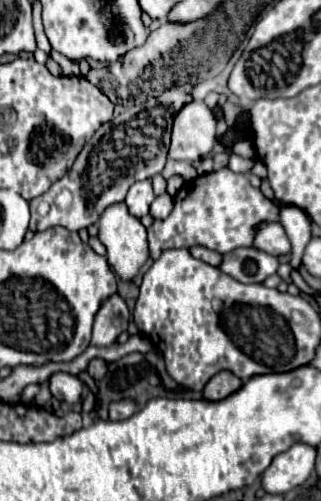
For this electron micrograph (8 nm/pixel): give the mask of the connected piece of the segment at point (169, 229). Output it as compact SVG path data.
M229 168L185 182L173 202L173 212L165 220L155 220L151 228L147 228L149 256L153 260L157 260L167 248L191 246L205 246L219 254L227 254L235 248L253 246L259 224L279 222L279 204L267 200L259 188L253 188L245 174L235 174Z

